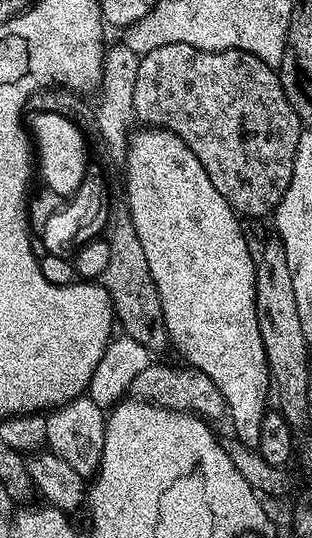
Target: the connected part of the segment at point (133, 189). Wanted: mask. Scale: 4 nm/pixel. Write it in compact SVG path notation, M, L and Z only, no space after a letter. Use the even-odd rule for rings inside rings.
M143 126L140 129L140 132L137 132L138 130L132 131L127 142L125 157L125 165L127 164L127 200L125 200L125 206L131 212L133 226L137 226L137 238L141 238L141 246L145 249L145 259L149 262L149 274L153 274L157 294L161 294L161 310L165 314L165 326L167 327L167 338L170 347L172 349L175 347L187 359L184 361L190 367L201 370L205 374L209 374L209 378L213 378L213 382L227 400L229 420L235 423L233 435L245 446L258 449L261 442L263 416L269 411L267 391L269 393L272 391L273 381L271 372L267 369L267 355L265 354L265 346L261 342L261 330L257 326L257 306L255 305L256 257L253 252L251 256L251 248L247 245L247 236L243 233L242 226L239 225L241 223L240 217L235 209L229 206L229 202L225 202L225 198L221 198L221 194L217 194L217 186L213 186L213 182L209 182L209 174L205 174L205 166L201 166L201 162L197 162L197 154L193 154L193 150L189 150L189 146L185 146L185 142L180 136L169 130L150 126Z

